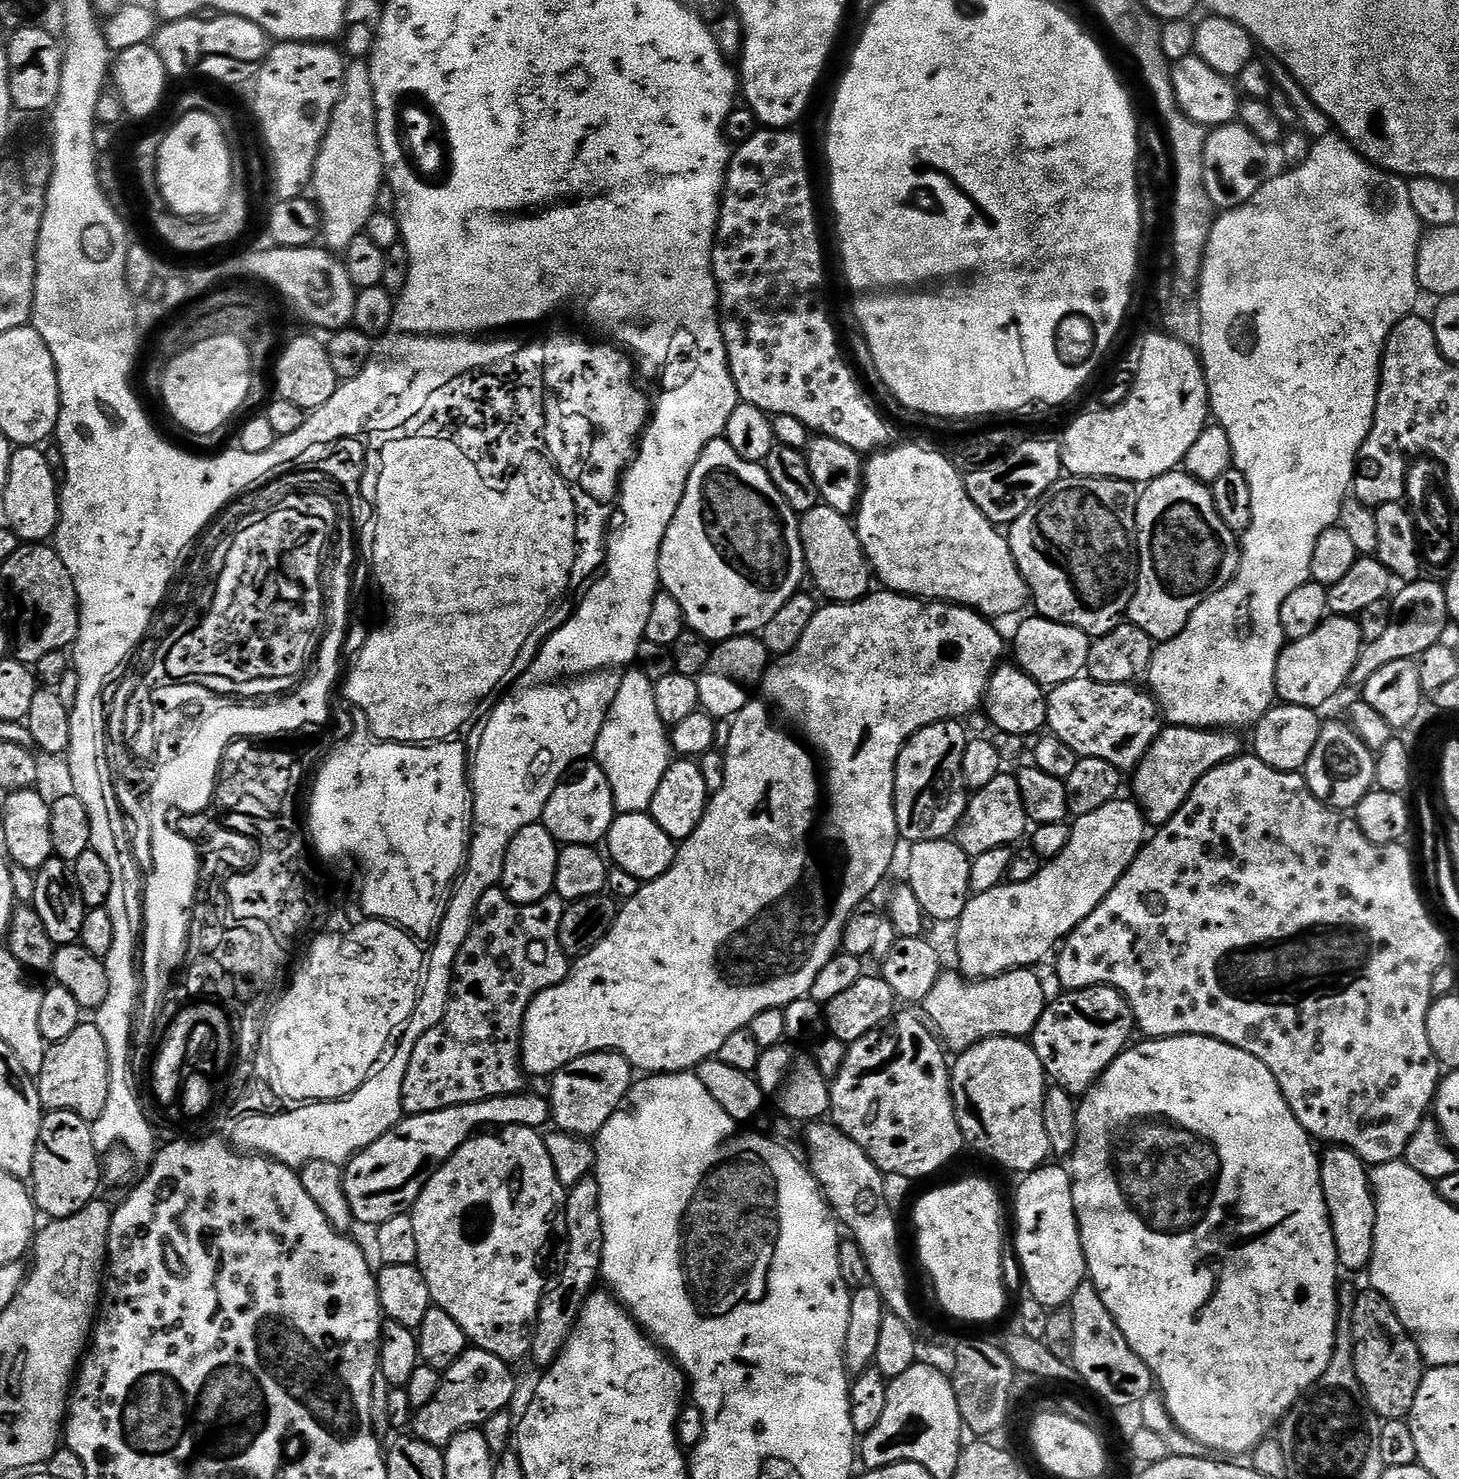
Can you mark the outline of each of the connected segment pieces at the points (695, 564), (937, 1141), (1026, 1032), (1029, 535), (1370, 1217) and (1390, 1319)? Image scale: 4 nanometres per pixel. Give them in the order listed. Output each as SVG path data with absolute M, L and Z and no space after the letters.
M727 439L711 440L706 446L706 450L702 450L698 462L693 464L690 478L684 482L682 502L676 504L676 513L666 530L666 538L660 547L660 587L663 591L671 594L674 602L678 602L678 606L682 606L685 625L691 631L702 634L710 642L723 642L735 636L751 636L759 633L766 626L766 622L770 622L770 618L774 618L774 614L778 614L778 610L782 610L782 606L786 606L790 597L801 591L800 579L805 579L805 576L806 565L804 563L804 547L800 541L798 513L788 505L786 498L782 498L782 494L778 494L778 486L774 486L774 482L770 482L770 474L766 474L763 463L746 462L729 446Z
M902 1012L893 1015L876 1031L848 1045L846 1062L842 1062L842 1070L838 1070L830 1082L830 1120L866 1150L881 1172L920 1180L942 1171L960 1151L965 1151L966 1141L952 1101L952 1074L950 1060L944 1057L945 1049L919 1015Z
M1016 968L986 980L970 980L959 971L941 971L934 990L922 1001L923 1015L949 1049L963 1050L995 1036L1031 1037L1046 1007L1044 984L1034 973L1032 968Z
M1101 476L1061 478L1046 495L1038 498L1038 502L1034 502L1034 506L1030 506L1030 510L1026 510L1026 514L1022 514L1022 518L1018 518L1010 525L1006 532L1008 545L1012 551L1014 562L1022 574L1024 583L1028 586L1028 591L1034 604L1036 600L1035 611L1039 615L1059 624L1074 626L1078 630L1085 632L1090 638L1110 634L1110 630L1114 630L1121 624L1128 615L1128 607L1132 601L1132 589L1136 586L1138 553L1134 547L1134 533L1136 531L1136 504L1139 501L1140 492L1137 485L1130 483L1129 480L1104 480Z
M1328 1146L1322 1152L1320 1181L1330 1226L1334 1230L1336 1263L1343 1271L1345 1268L1348 1272L1363 1273L1372 1262L1376 1225L1376 1195L1372 1193L1369 1165L1348 1148Z
M1371 1286L1357 1291L1356 1300L1352 1304L1352 1345L1354 1346L1354 1366L1358 1374L1358 1382L1362 1382L1362 1390L1381 1421L1407 1420L1414 1406L1414 1394L1418 1394L1418 1386L1422 1382L1426 1365L1424 1355L1418 1350L1414 1338L1402 1326L1398 1314L1394 1314L1394 1306L1378 1294Z

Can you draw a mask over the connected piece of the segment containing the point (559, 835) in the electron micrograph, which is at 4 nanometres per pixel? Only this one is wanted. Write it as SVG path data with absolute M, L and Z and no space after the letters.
M595 759L579 760L568 767L564 777L554 786L554 794L544 807L542 823L546 830L561 845L591 844L599 845L607 837L612 821L616 819L616 803L610 790L610 782L606 782L606 774Z

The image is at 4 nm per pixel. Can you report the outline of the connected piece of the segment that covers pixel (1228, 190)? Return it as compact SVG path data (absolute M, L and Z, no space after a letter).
M1239 122L1224 124L1208 132L1204 151L1204 185L1217 209L1240 208L1259 190L1266 176L1260 169L1264 152L1265 145Z

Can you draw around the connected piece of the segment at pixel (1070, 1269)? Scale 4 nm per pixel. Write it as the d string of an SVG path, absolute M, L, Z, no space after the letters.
M1051 1164L1027 1173L1016 1192L1016 1256L1020 1259L1020 1268L1028 1283L1027 1291L1046 1309L1055 1310L1065 1307L1071 1301L1074 1290L1086 1282L1088 1263L1082 1250L1080 1224L1074 1210L1072 1177L1067 1167L1059 1168L1058 1165Z

